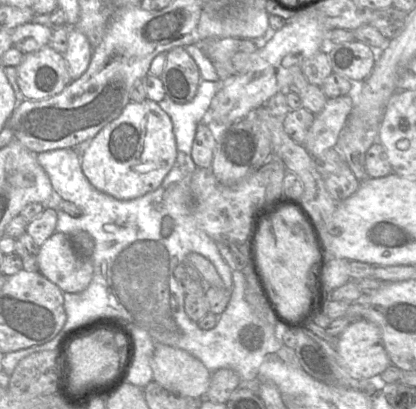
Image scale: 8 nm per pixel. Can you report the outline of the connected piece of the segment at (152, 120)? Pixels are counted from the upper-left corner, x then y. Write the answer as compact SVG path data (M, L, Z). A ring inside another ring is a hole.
M146 99L141 103L130 101L117 119L84 146L80 160L84 175L97 190L127 201L156 190L176 157L176 139L169 115L158 103Z

